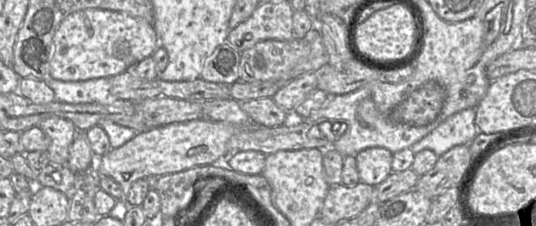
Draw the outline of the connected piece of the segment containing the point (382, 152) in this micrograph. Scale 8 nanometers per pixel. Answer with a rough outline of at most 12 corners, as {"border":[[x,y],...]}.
{"border":[[380,147],[356,156],[362,183],[376,187],[391,173],[393,154]]}

